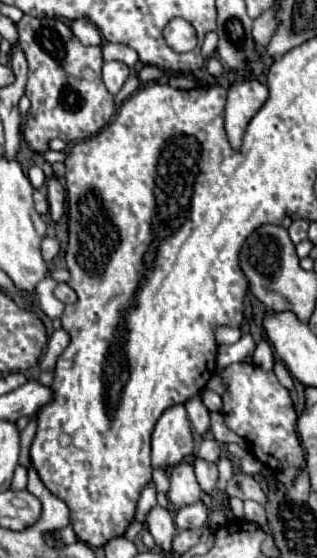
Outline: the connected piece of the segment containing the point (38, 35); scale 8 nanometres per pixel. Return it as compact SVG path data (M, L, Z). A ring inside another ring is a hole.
M24 16L16 26L20 36L20 46L28 58L28 82L24 94L30 98L32 106L26 114L24 140L30 146L30 150L42 154L48 150L46 144L52 138L60 138L64 142L78 142L100 132L102 126L106 126L116 112L114 96L106 90L102 82L102 66L104 66L102 46L82 46L78 38L72 34L72 30L56 18Z

